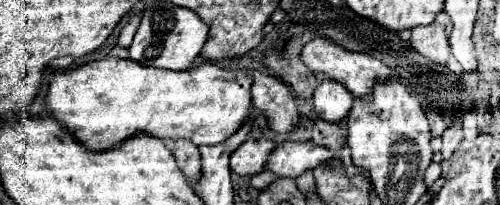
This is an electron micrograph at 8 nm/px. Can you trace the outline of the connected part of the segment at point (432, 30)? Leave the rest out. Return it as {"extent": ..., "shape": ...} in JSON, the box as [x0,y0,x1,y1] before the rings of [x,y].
{"extent":[412,23,450,65],"shape":[[[432,23],[426,27],[412,29],[412,49],[428,57],[436,65],[448,65],[450,45],[448,45],[448,35],[444,31],[444,25]]]}

